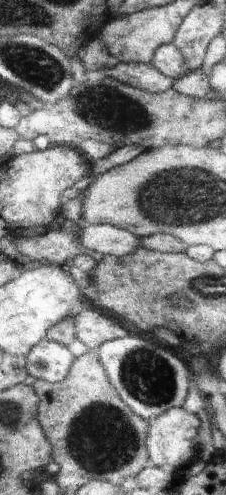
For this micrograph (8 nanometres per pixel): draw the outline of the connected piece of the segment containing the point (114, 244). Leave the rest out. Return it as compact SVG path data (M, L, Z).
M87 225L79 237L79 243L85 253L91 249L101 255L105 253L105 255L123 257L129 251L137 249L139 239L129 231L123 231L113 225Z

